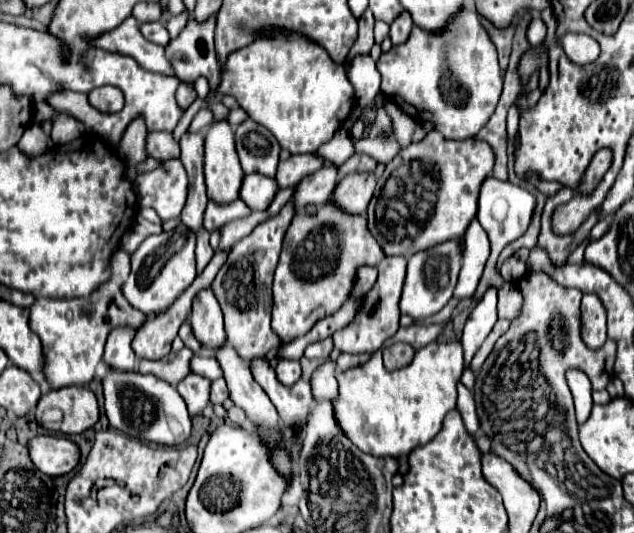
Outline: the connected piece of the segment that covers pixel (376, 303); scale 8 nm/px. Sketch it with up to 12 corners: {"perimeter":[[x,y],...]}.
{"perimeter":[[386,256],[334,348],[372,354],[400,322],[406,258]]}

